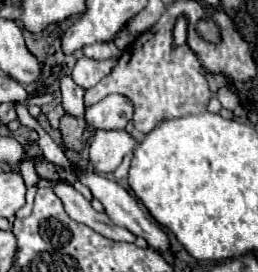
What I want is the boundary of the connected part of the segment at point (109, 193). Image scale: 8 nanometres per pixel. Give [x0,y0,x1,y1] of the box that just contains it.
[80,173,170,251]

